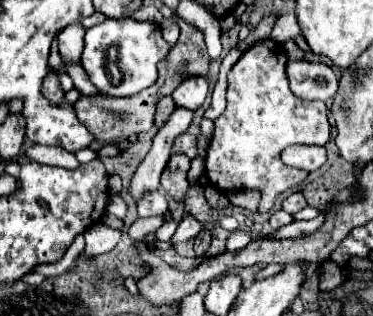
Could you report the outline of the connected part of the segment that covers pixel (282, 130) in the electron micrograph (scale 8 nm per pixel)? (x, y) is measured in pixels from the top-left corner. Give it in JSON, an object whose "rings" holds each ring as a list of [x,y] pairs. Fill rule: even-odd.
{"rings":[[[266,38],[250,46],[240,60],[232,66],[228,74],[228,106],[220,118],[214,120],[214,134],[208,144],[206,154],[206,178],[208,182],[218,188],[220,192],[234,192],[234,190],[258,190],[262,194],[260,212],[270,212],[274,200],[294,188],[300,186],[308,172],[296,170],[286,166],[280,160],[280,152],[290,144],[308,144],[308,146],[324,146],[330,140],[330,122],[328,122],[328,108],[324,102],[306,102],[296,98],[288,86],[286,78],[286,50],[282,44]]]}

